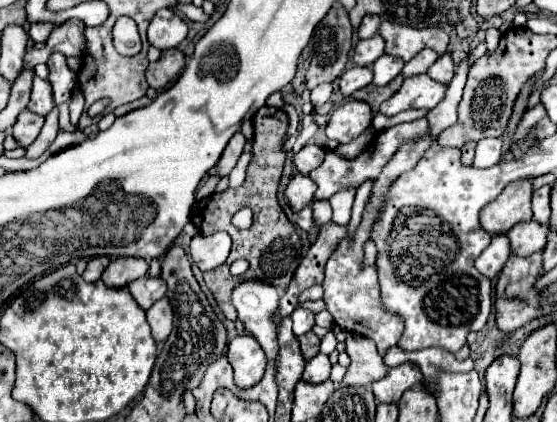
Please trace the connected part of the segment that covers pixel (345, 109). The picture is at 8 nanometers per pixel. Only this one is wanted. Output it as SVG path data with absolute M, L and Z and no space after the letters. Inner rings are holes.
M349 99L331 113L331 119L327 123L327 137L335 139L337 143L349 143L365 133L373 125L371 121L371 107L365 101Z

